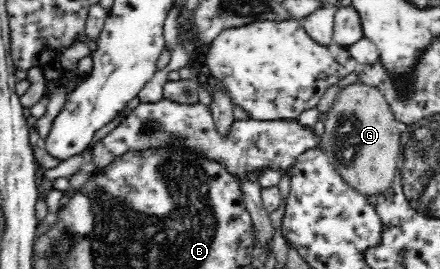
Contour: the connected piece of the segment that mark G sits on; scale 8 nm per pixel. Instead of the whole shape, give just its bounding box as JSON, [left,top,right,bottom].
[318,83,404,197]

